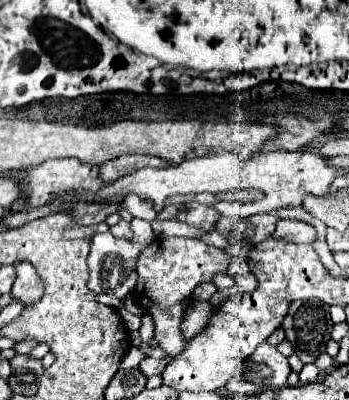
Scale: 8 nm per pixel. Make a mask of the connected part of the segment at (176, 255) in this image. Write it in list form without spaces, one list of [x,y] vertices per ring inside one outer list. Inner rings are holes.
[[[156,238],[140,254],[136,262],[138,282],[134,288],[134,300],[144,312],[152,314],[156,324],[154,340],[166,354],[176,356],[186,346],[186,340],[180,332],[180,322],[184,318],[186,304],[192,298],[192,290],[202,282],[212,282],[214,274],[226,272],[228,264],[228,252],[208,246],[196,238]]]

